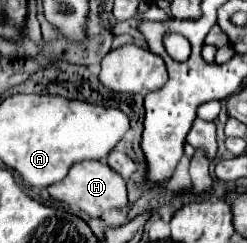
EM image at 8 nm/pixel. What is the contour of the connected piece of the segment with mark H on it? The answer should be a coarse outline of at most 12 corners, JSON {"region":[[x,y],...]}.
{"region":[[105,161],[75,163],[47,191],[91,217],[129,203]]}

